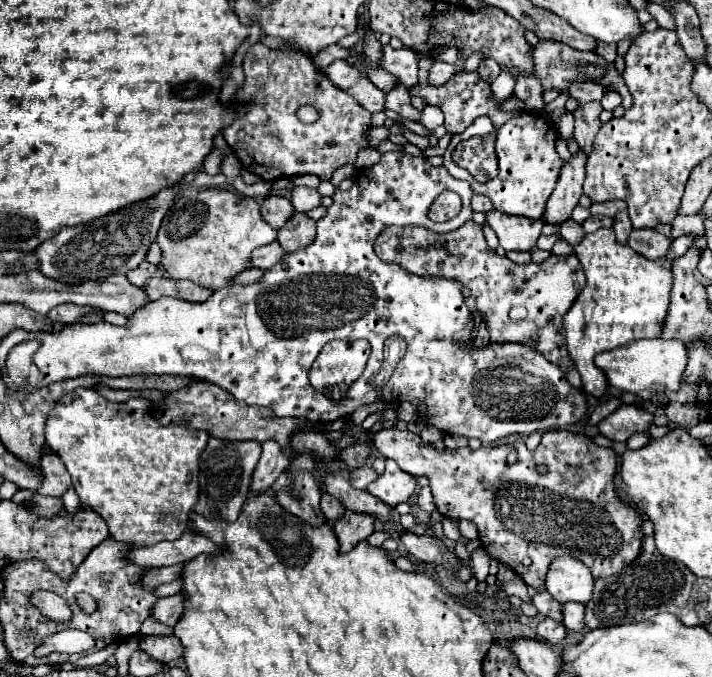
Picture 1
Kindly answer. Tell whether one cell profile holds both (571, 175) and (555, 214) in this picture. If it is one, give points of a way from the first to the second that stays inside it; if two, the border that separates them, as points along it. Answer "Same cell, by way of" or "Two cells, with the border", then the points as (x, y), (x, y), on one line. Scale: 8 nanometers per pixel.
Same cell, by way of (553, 212)

